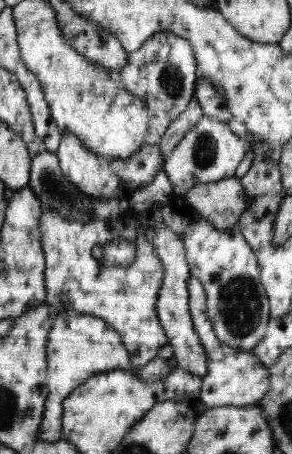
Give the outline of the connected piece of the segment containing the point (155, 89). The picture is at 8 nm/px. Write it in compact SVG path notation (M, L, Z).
M172 32L167 35L156 34L156 36L149 37L135 52L128 53L129 61L116 74L125 90L128 90L133 96L137 95L137 98L143 99L147 105L150 117L145 138L146 144L158 144L169 125L187 110L191 96L193 96L195 80L199 77L196 74L195 57L194 50L188 40L175 36Z

